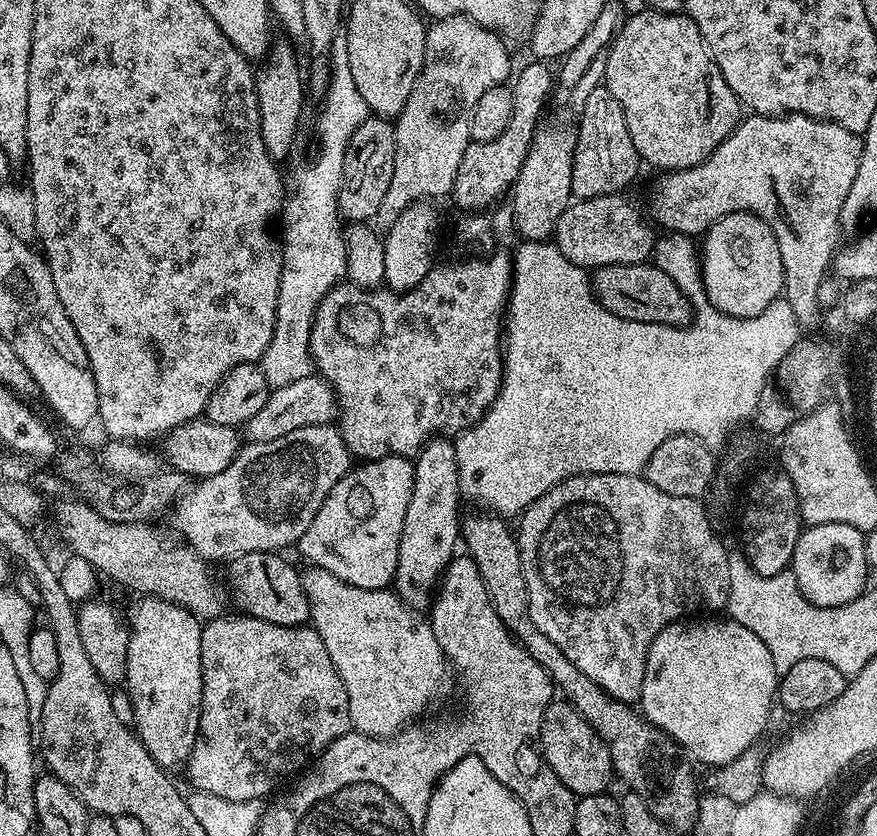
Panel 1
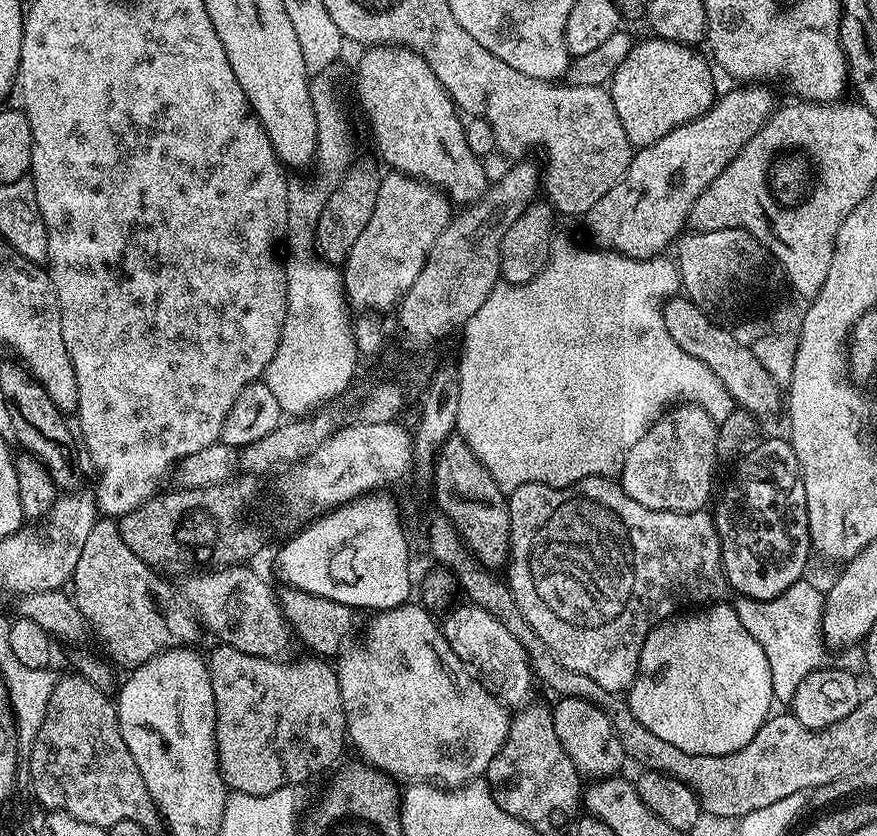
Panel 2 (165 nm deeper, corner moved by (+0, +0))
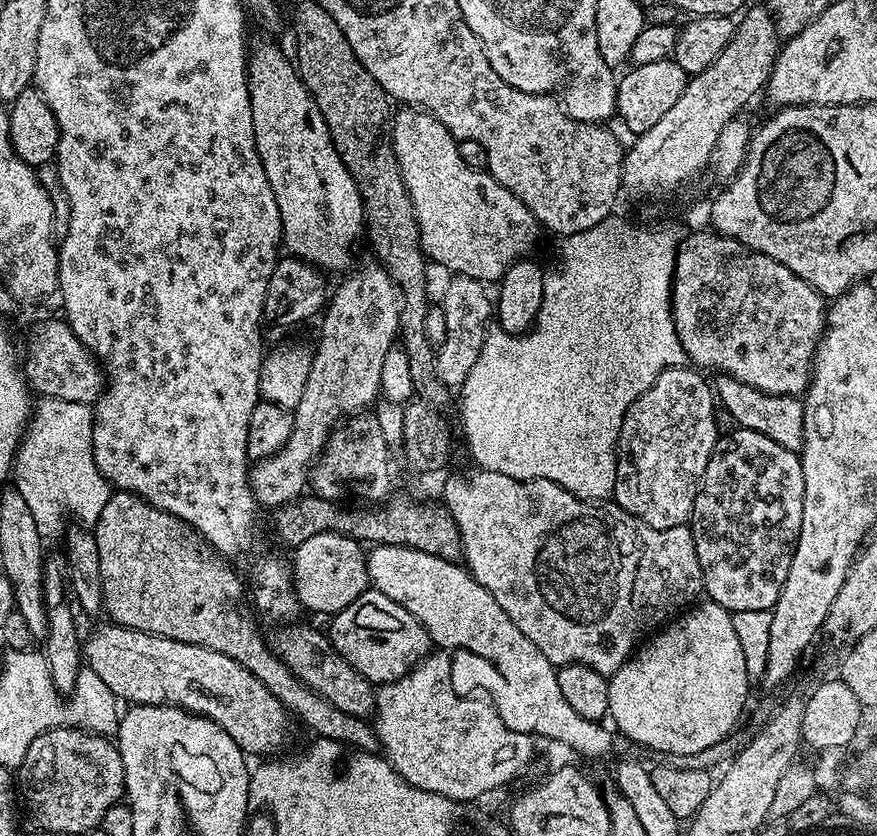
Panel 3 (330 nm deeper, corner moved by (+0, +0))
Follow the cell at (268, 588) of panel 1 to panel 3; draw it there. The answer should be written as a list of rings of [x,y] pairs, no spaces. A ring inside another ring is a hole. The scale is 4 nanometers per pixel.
[[[375,590],[354,598],[350,606],[335,613],[331,620],[332,625],[326,628],[328,639],[338,654],[342,654],[342,658],[373,686],[383,686],[402,678],[434,648],[428,631],[405,608]]]

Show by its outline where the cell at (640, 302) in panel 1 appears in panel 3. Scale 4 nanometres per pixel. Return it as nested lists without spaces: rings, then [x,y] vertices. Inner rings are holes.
[[[717,375],[714,380],[714,396],[719,407],[732,415],[733,425],[754,430],[770,442],[778,442],[786,450],[799,453],[804,446],[804,402],[795,396],[766,394],[746,382],[738,382],[733,376]]]

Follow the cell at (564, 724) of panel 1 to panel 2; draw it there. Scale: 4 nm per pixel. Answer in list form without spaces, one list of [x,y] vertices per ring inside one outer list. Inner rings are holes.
[[[565,696],[555,702],[557,704],[552,708],[554,734],[558,734],[562,750],[570,758],[570,762],[574,762],[581,777],[597,781],[617,775],[621,771],[620,767],[626,764],[626,757],[608,715],[596,704],[582,698]]]

